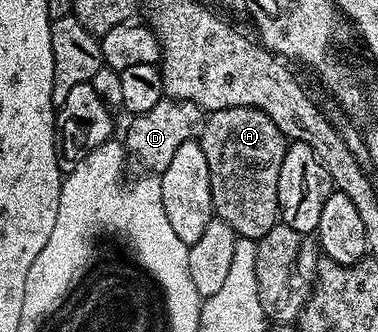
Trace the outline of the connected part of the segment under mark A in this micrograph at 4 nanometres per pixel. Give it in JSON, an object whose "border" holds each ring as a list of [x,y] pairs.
{"border":[[[227,108],[211,113],[205,119],[198,137],[202,154],[206,154],[206,167],[210,169],[210,194],[215,219],[226,222],[239,238],[250,238],[259,242],[278,222],[278,170],[282,170],[282,158],[289,141],[284,139],[282,130],[270,122],[260,108]]]}

